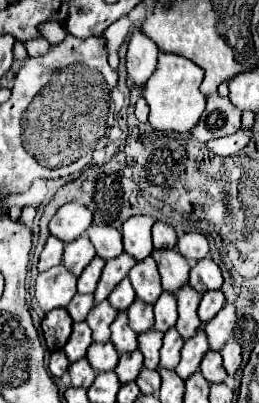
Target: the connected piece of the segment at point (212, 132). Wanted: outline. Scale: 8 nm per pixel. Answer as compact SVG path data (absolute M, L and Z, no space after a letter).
M209 96L207 108L199 120L199 124L193 128L193 136L199 142L209 142L221 136L235 134L241 128L241 112L231 104L229 98L221 96Z

